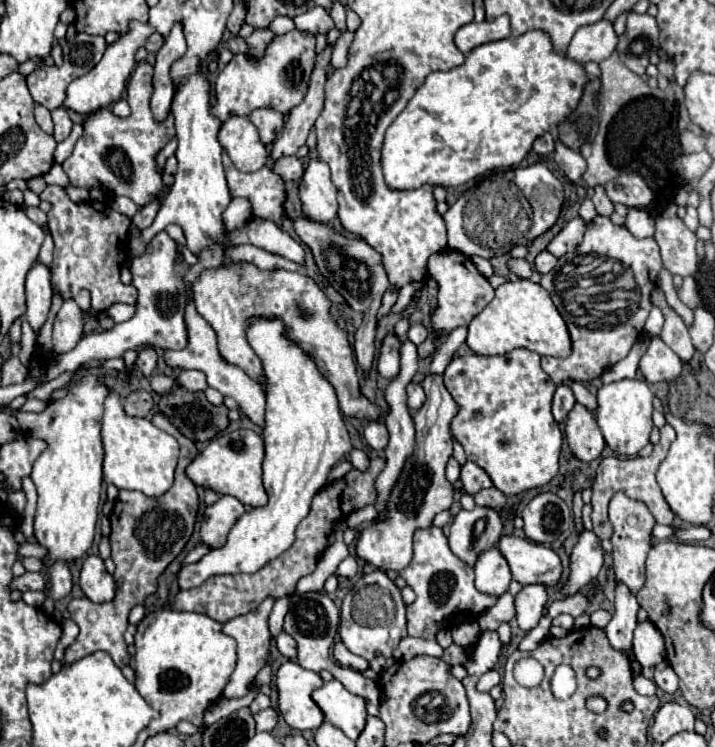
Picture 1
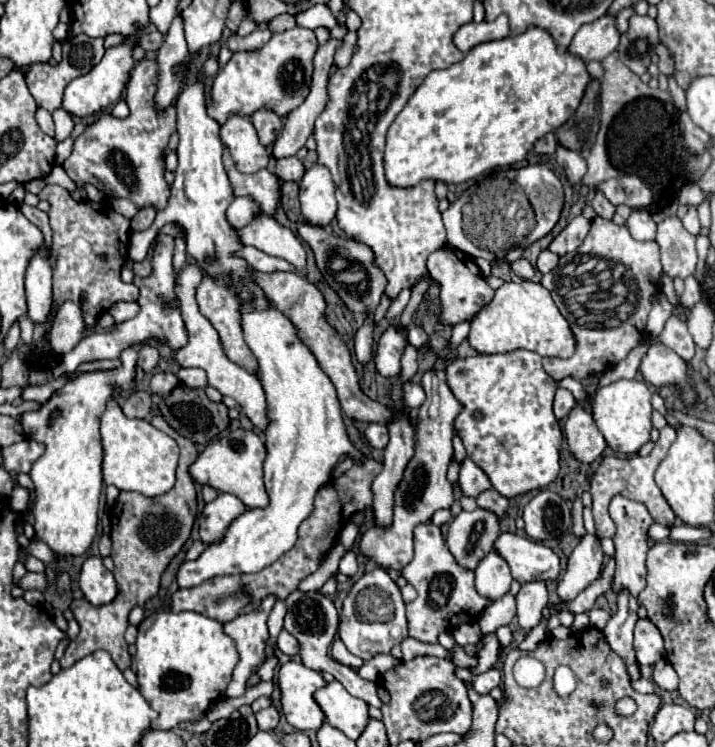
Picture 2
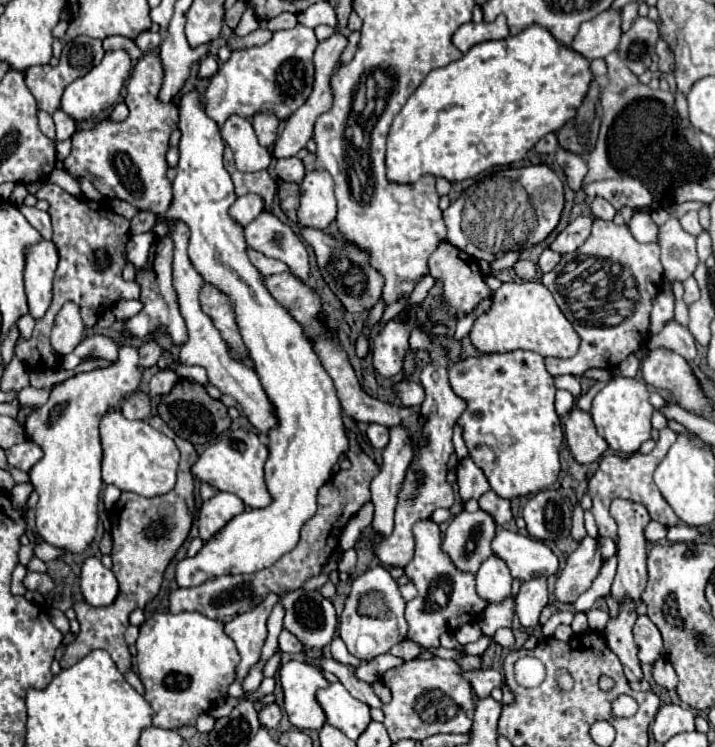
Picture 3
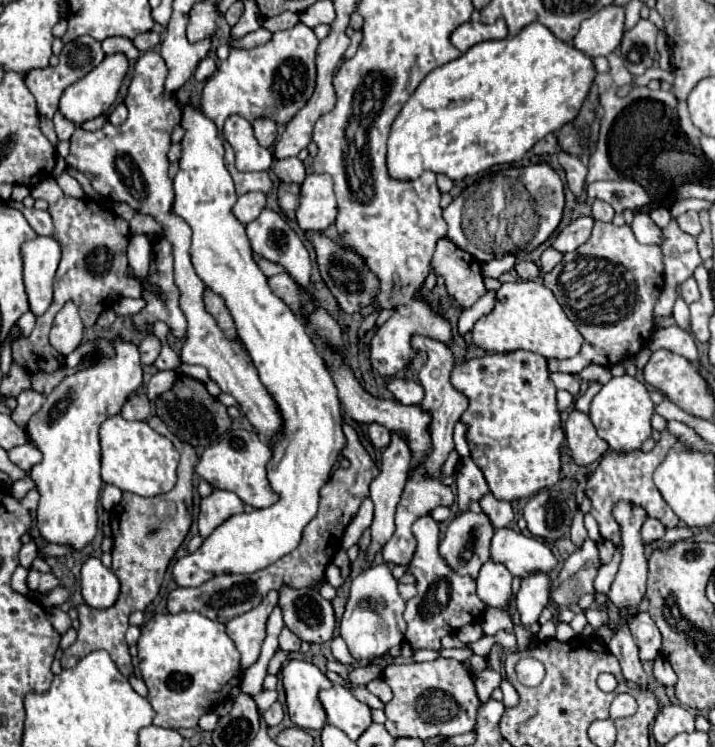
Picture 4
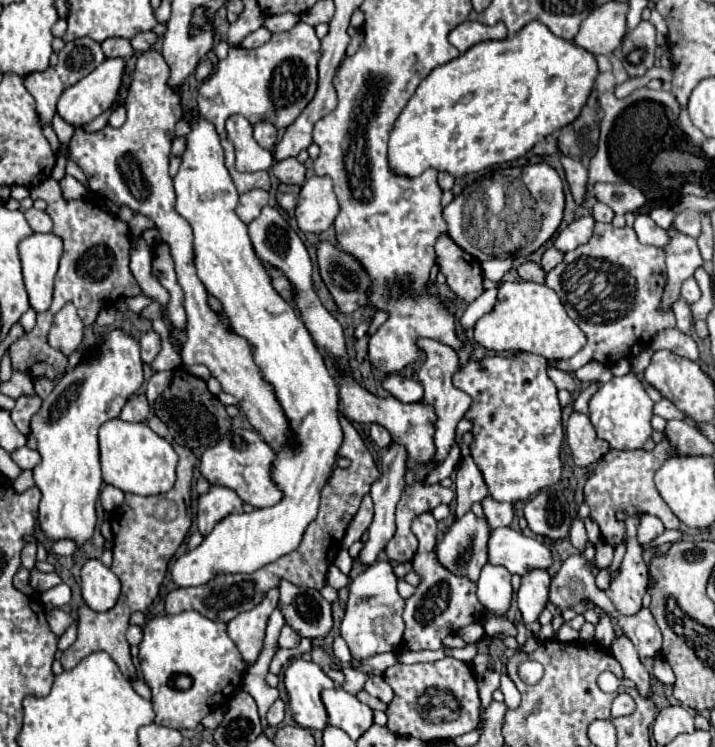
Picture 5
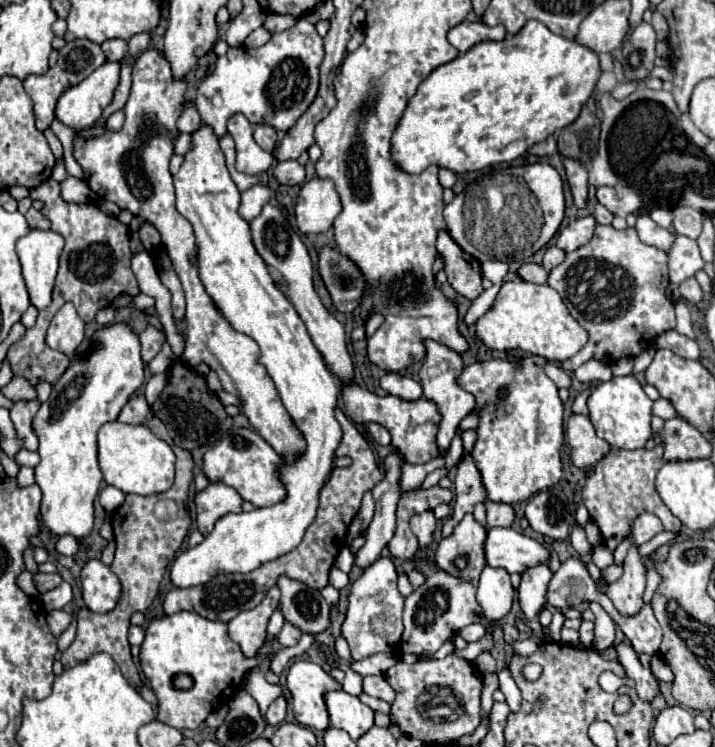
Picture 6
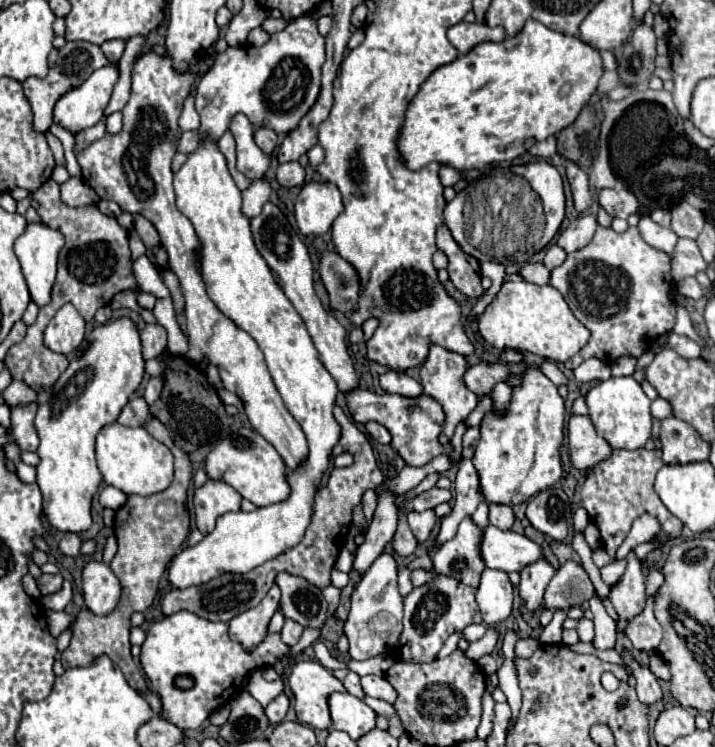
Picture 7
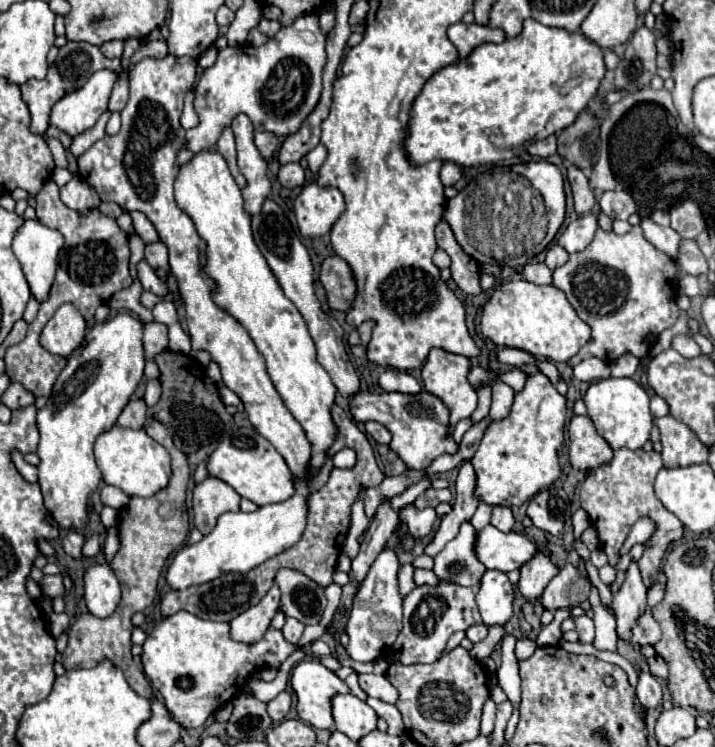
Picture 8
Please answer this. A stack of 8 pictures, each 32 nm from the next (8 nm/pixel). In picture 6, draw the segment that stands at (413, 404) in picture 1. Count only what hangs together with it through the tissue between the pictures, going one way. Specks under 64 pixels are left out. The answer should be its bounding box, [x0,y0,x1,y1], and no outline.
[380,372,422,400]

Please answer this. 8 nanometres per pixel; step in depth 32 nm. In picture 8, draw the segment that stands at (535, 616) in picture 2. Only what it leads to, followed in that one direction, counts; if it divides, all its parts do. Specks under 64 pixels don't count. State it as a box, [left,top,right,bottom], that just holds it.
[518,552,558,598]

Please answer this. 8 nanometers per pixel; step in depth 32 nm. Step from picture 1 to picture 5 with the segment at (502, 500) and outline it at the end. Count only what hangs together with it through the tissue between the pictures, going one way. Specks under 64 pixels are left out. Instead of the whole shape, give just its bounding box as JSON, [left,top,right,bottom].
[482,496,514,528]

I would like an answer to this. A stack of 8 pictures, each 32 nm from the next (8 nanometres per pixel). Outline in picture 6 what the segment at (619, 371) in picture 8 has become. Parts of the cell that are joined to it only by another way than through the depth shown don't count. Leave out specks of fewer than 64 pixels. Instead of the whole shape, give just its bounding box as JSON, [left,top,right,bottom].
[612,358,634,376]

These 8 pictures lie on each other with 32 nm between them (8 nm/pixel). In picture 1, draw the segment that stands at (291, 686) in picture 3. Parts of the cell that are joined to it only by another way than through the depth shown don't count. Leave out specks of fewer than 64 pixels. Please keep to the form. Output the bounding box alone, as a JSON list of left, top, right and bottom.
[278,660,324,730]

